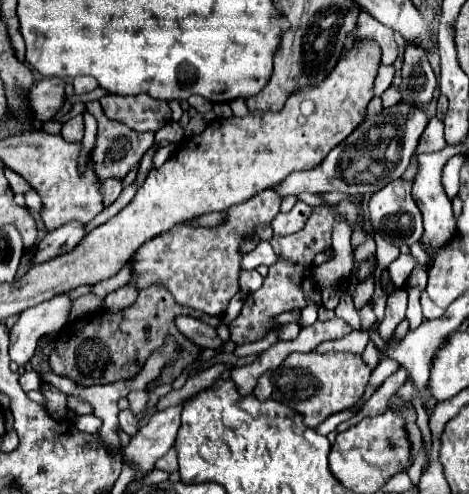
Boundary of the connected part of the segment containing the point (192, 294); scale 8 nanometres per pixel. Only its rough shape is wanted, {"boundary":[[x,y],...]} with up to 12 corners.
{"boundary":[[266,189],[216,227],[178,225],[128,261],[136,291],[164,285],[220,319],[240,291],[240,243],[270,225]]}

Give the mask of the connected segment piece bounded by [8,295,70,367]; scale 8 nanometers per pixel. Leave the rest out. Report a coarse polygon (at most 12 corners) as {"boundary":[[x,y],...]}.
{"boundary":[[58,295],[20,313],[10,329],[10,359],[20,367],[38,339],[68,323],[70,299]]}

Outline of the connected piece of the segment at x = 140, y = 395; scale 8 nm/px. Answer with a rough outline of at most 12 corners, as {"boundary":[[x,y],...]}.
{"boundary":[[146,391],[128,393],[130,409],[142,413],[146,407]]}

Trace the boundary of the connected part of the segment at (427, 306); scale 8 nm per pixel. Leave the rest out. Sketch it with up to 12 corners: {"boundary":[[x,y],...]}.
{"boundary":[[422,293],[424,319],[438,319],[444,311],[436,307],[426,293]]}

